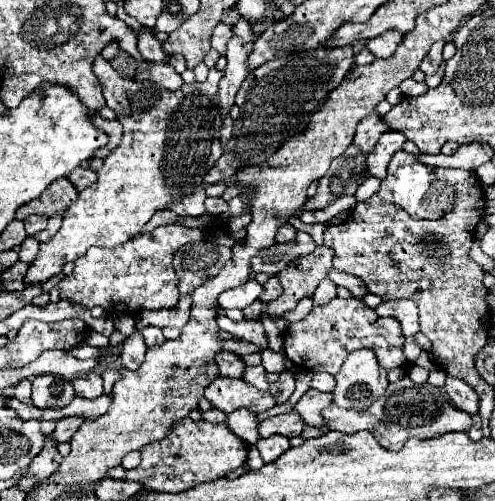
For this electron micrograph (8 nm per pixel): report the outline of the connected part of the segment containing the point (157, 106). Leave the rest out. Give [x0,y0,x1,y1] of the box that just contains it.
[25,55,223,285]

